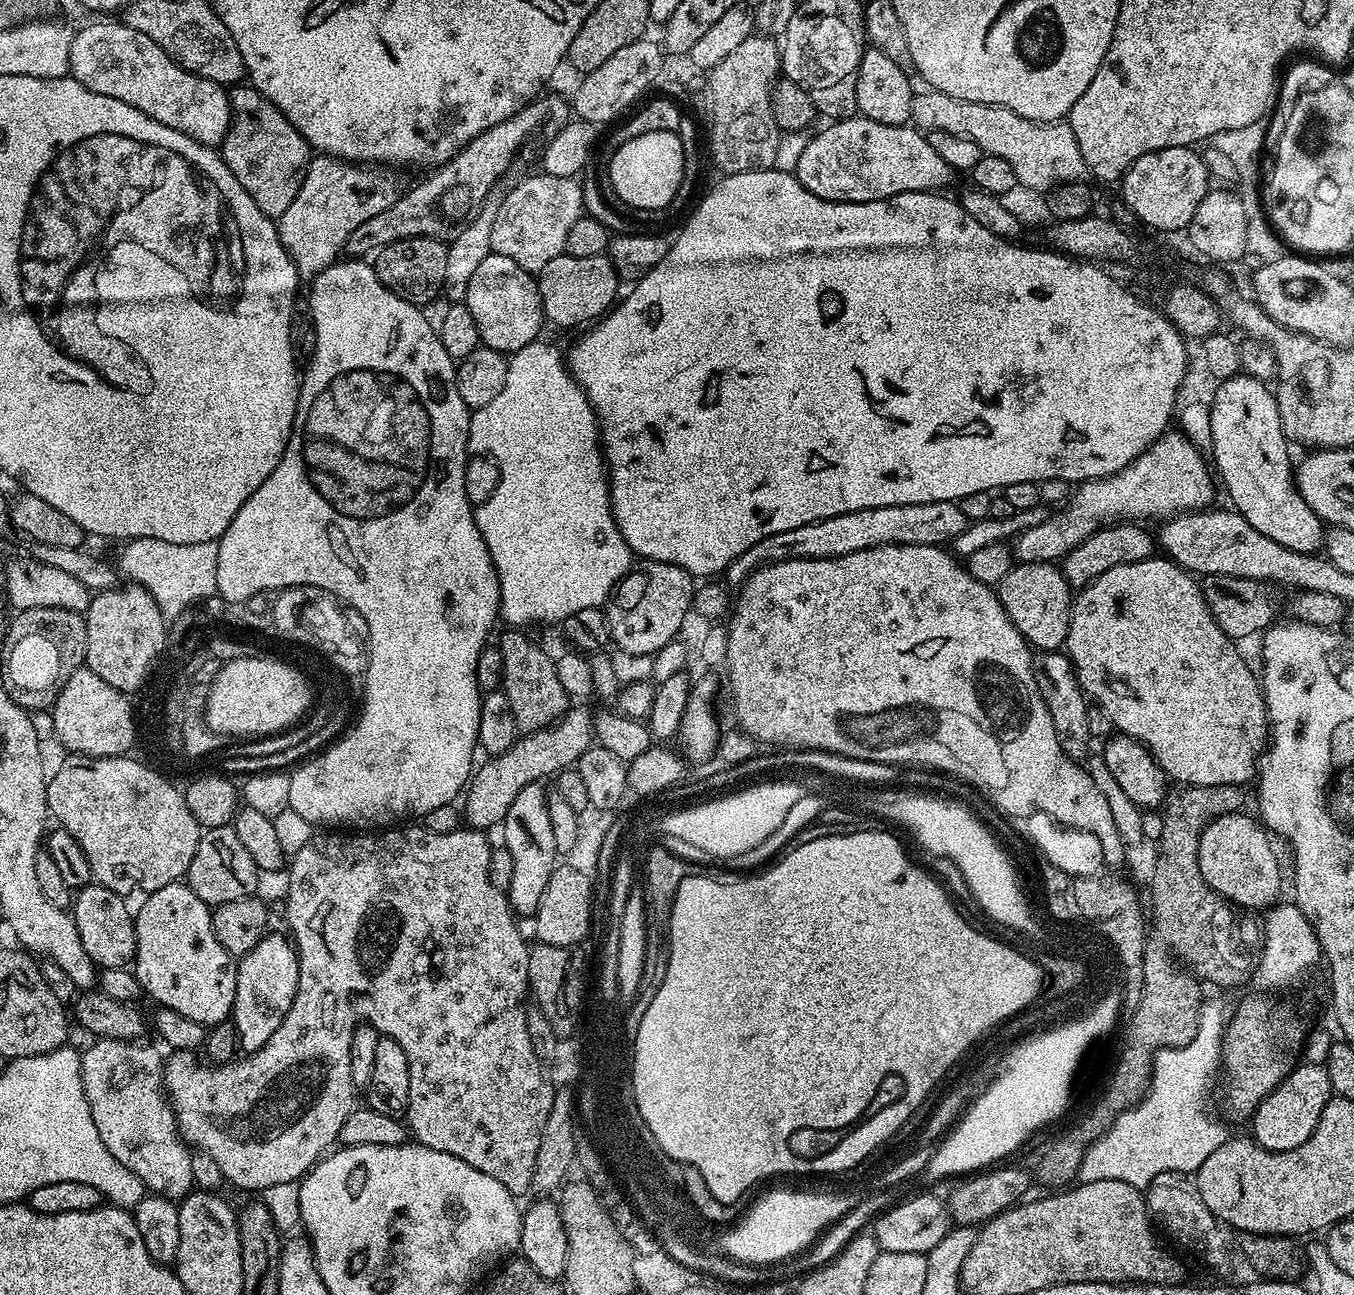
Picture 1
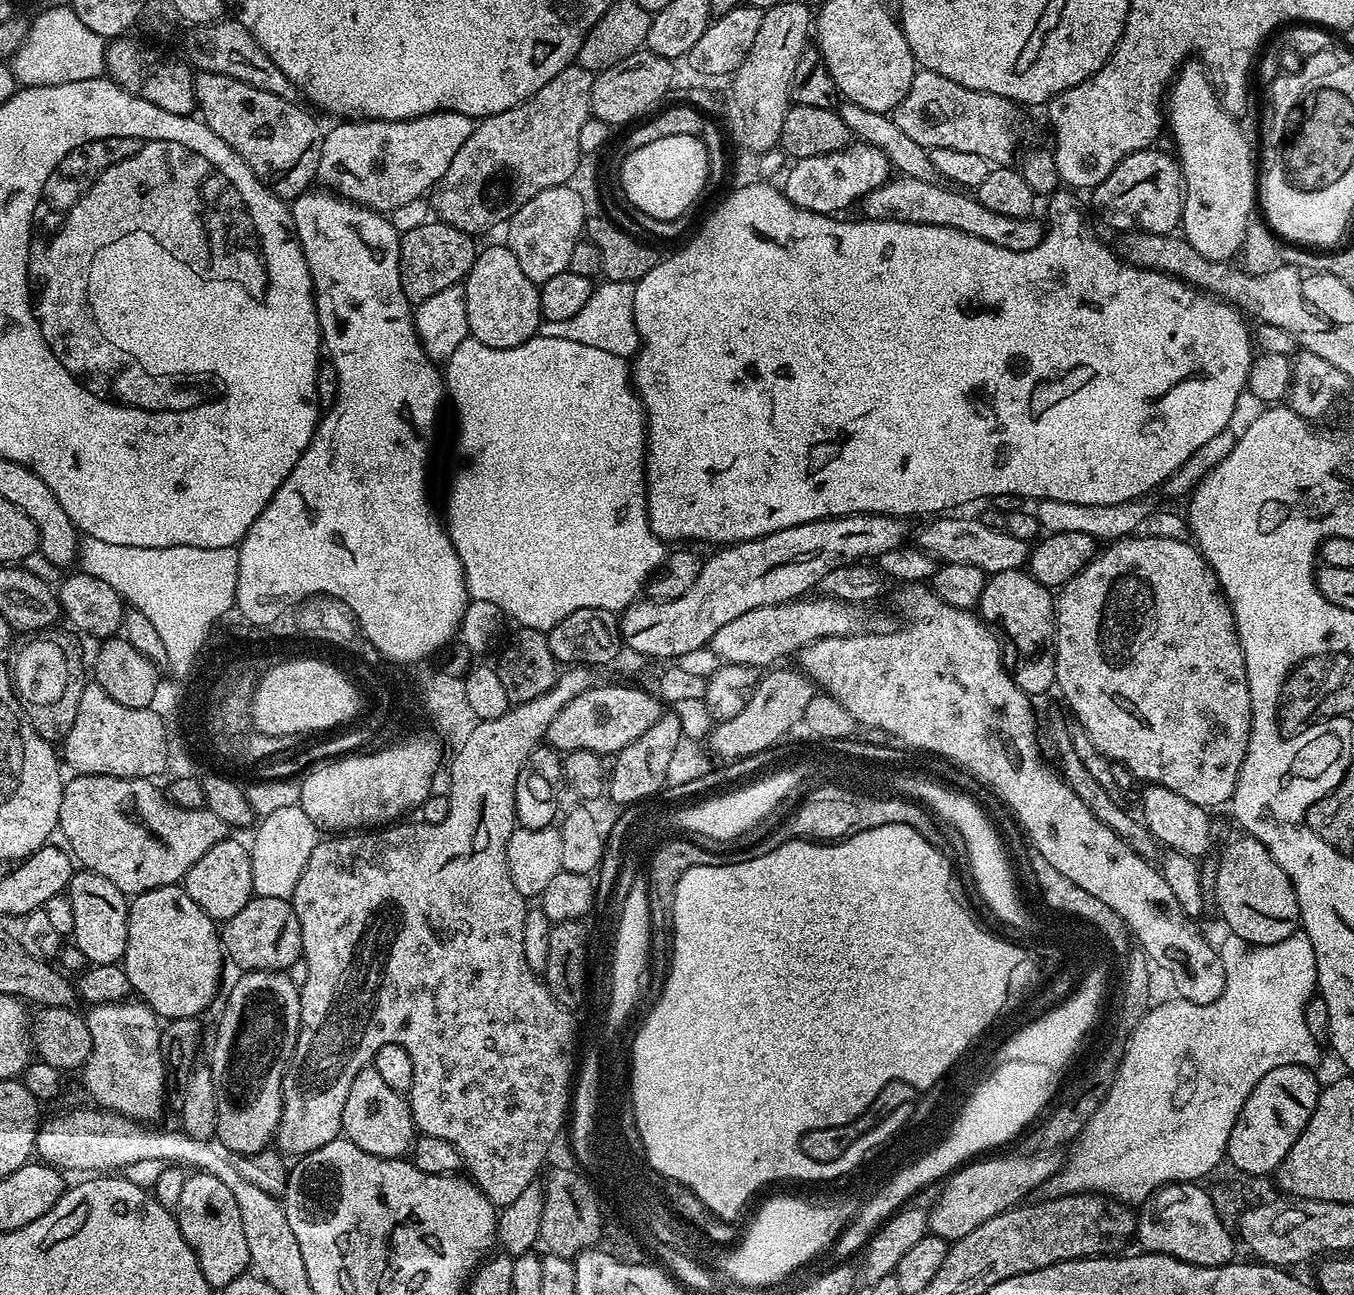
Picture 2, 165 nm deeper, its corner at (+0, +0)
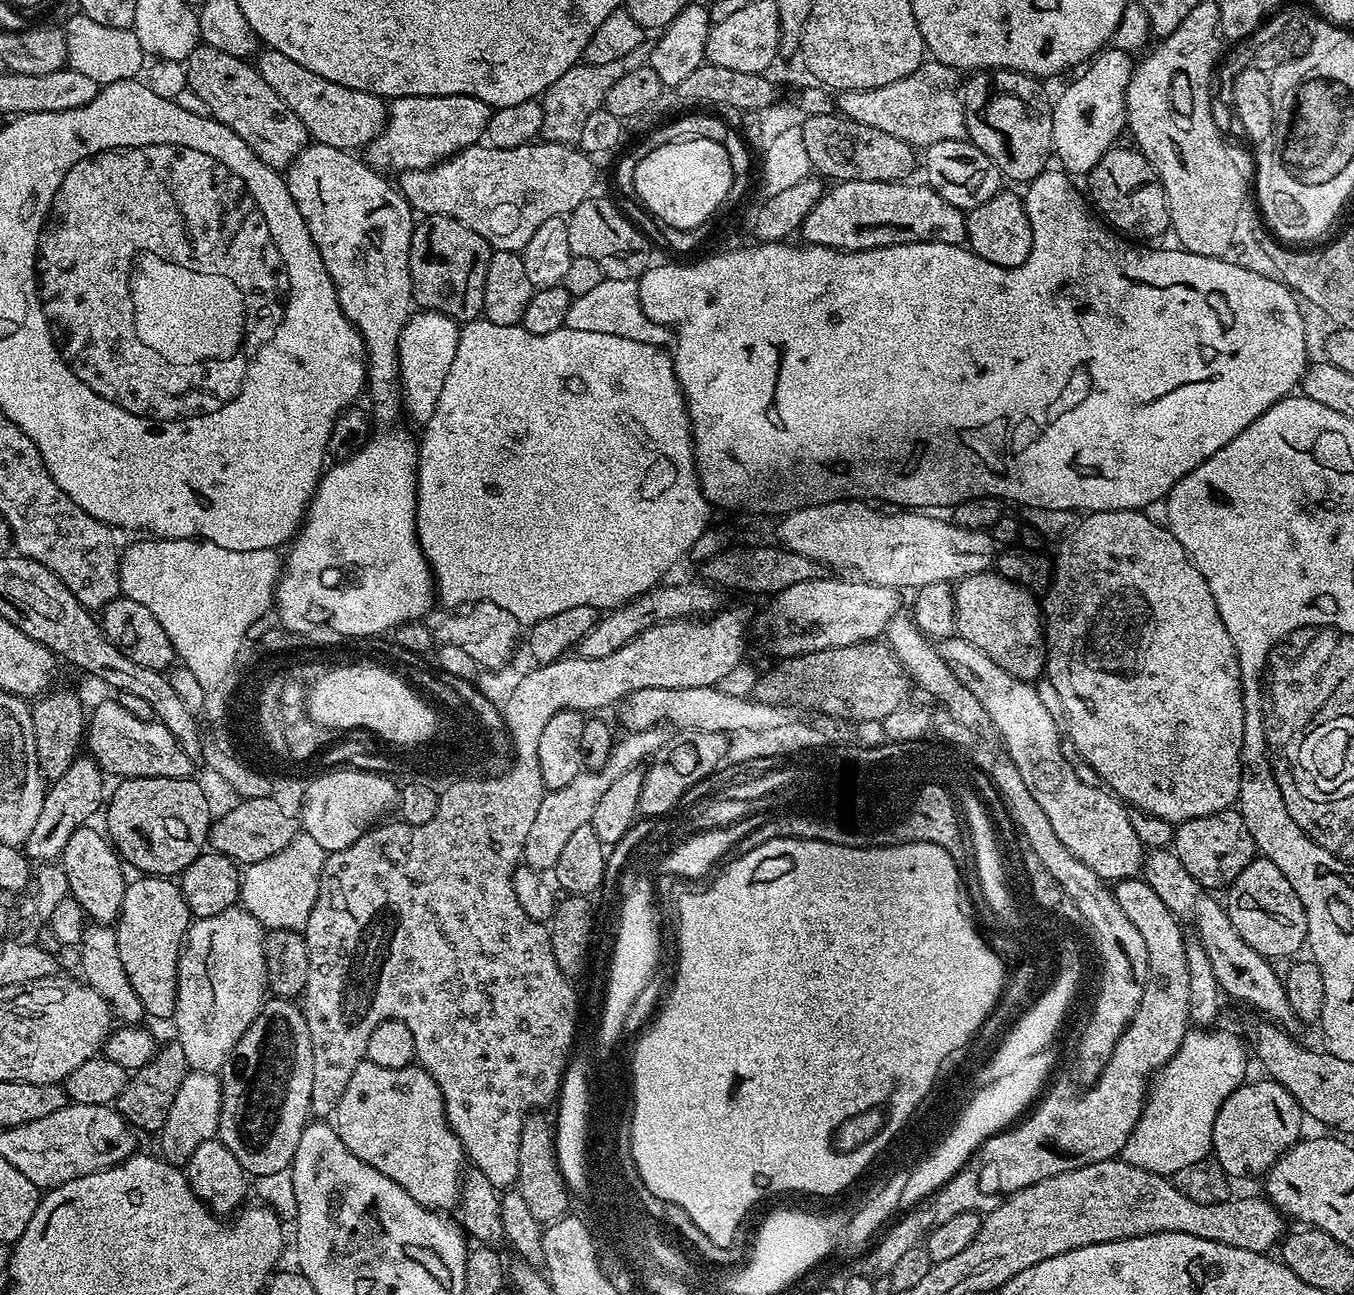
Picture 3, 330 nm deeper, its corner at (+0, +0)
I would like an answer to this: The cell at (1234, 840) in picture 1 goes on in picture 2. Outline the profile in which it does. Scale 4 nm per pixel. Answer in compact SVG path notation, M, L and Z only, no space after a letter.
M1247 834L1241 840L1232 840L1224 848L1220 861L1216 864L1216 908L1222 919L1228 923L1227 931L1233 936L1242 938L1248 944L1273 944L1282 942L1282 938L1290 938L1301 927L1300 907L1292 880L1286 878L1286 870L1274 862L1270 850L1262 846Z

